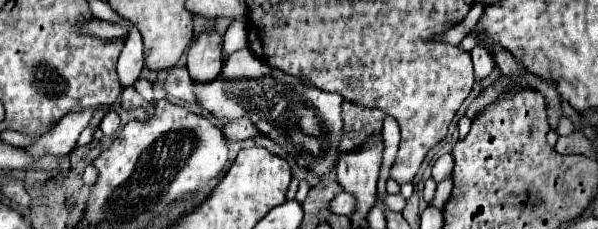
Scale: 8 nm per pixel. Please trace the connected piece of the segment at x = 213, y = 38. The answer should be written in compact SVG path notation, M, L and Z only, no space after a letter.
M212 26L200 34L188 52L188 72L196 84L210 84L222 70L222 38Z

